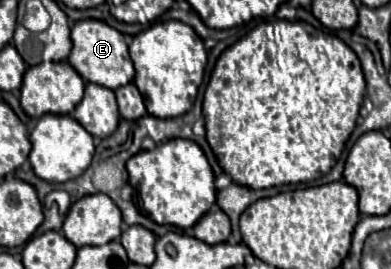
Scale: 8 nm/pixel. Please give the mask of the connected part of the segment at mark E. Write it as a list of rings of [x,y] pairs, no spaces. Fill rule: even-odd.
[[[93,18],[79,20],[71,28],[71,40],[73,40],[73,50],[67,60],[73,68],[77,68],[77,72],[85,82],[93,82],[117,90],[121,84],[129,84],[133,80],[135,68],[127,52],[125,36],[119,30],[111,28],[101,20],[93,20]]]

